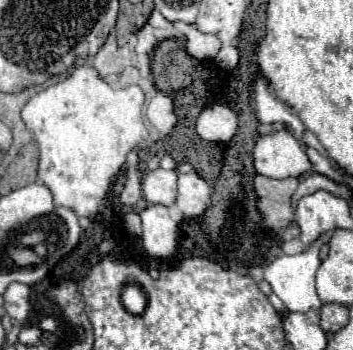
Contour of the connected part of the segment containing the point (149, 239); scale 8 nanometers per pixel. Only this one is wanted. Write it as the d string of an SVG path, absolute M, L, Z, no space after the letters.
M149 204L141 214L143 248L149 256L171 260L177 252L177 224L171 220L165 206Z

